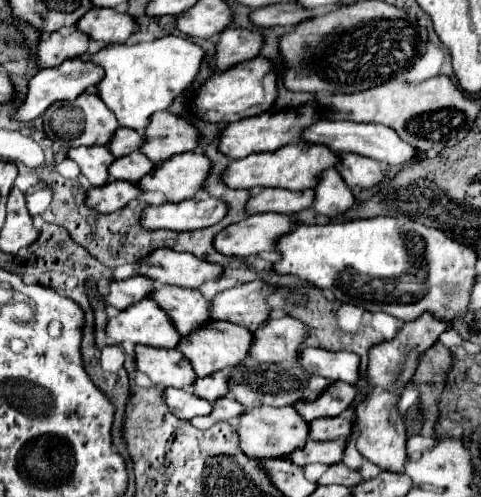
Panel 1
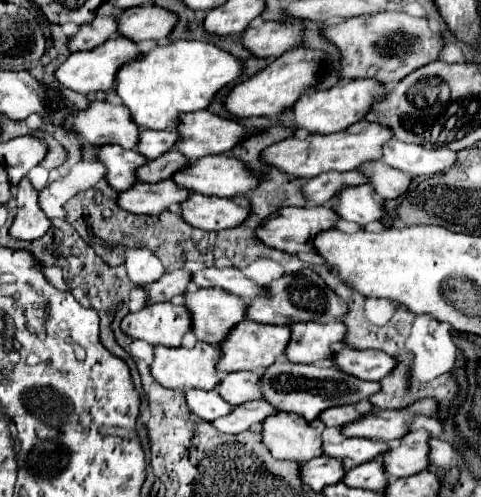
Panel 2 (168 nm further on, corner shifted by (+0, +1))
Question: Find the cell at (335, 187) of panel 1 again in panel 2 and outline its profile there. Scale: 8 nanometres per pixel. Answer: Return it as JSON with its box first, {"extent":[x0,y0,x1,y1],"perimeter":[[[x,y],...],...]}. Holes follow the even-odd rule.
{"extent":[336,185,386,227],"perimeter":[[[372,185],[346,187],[338,195],[336,213],[342,219],[360,223],[362,227],[366,227],[372,221],[384,221],[384,217],[386,217],[384,203],[374,197],[374,187]]]}

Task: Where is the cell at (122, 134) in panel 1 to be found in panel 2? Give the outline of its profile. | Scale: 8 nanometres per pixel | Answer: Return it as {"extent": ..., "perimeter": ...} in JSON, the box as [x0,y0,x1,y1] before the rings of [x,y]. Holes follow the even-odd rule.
{"extent":[138,129,178,159],"perimeter":[[[166,129],[166,131],[142,131],[140,133],[140,143],[138,143],[138,153],[142,153],[148,159],[160,157],[162,153],[168,153],[172,145],[178,141],[178,131]]]}

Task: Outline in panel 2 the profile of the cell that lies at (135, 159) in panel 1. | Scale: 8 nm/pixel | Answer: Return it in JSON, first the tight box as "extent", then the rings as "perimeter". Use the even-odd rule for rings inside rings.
{"extent":[138,151,190,183],"perimeter":[[[170,151],[154,161],[148,161],[144,167],[140,167],[138,177],[144,183],[158,183],[158,181],[170,179],[174,173],[178,173],[178,169],[184,169],[186,165],[190,165],[188,157],[182,157],[182,153],[178,151]]]}

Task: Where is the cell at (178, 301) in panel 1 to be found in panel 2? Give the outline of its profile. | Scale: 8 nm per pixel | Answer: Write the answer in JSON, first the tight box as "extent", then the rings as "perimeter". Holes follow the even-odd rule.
{"extent":[184,289,248,345],"perimeter":[[[198,289],[184,295],[192,313],[194,335],[210,345],[222,343],[230,329],[246,319],[248,303],[224,289]]]}

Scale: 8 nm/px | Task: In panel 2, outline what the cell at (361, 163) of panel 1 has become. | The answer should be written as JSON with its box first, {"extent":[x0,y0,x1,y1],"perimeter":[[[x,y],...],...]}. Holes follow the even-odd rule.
{"extent":[360,161,414,199],"perimeter":[[[382,161],[364,163],[360,167],[360,171],[364,171],[370,177],[370,183],[374,185],[376,193],[382,199],[398,199],[398,197],[402,197],[410,189],[410,185],[414,181],[412,175],[406,175],[406,173],[402,173],[398,169],[392,169]]]}

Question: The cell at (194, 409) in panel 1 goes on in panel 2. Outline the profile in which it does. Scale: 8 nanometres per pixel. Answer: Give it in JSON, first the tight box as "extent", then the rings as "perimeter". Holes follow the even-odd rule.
{"extent":[186,389,234,421],"perimeter":[[[188,389],[186,393],[186,401],[190,405],[190,411],[196,413],[198,417],[206,419],[206,421],[214,421],[218,417],[228,415],[234,407],[224,401],[218,391],[202,391],[202,389]]]}

